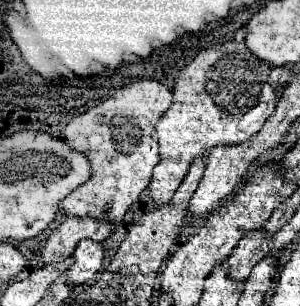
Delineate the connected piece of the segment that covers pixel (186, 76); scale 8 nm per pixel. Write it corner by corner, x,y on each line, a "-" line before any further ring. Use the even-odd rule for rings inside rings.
243,28
237,32
225,44
199,52
179,74
173,88
173,104
155,126
161,160
153,170
149,194
157,204
173,198
197,154
205,154
217,146
247,142
275,110
275,92
267,76
271,64
257,60
247,50

